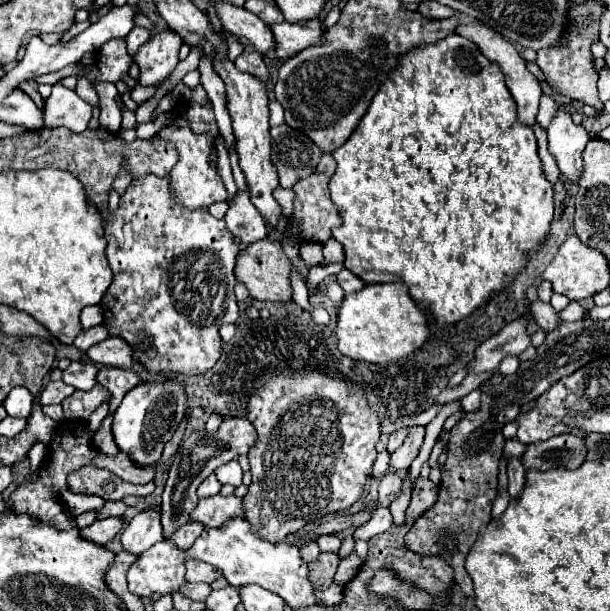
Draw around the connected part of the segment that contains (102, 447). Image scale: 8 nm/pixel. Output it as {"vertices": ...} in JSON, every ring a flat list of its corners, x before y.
{"vertices":[[108,415,108,417,102,421,98,433,94,435,94,447,96,447,96,451,102,453,102,455,108,455,108,457,118,455,116,443,114,443,114,439,112,439,112,415]]}

